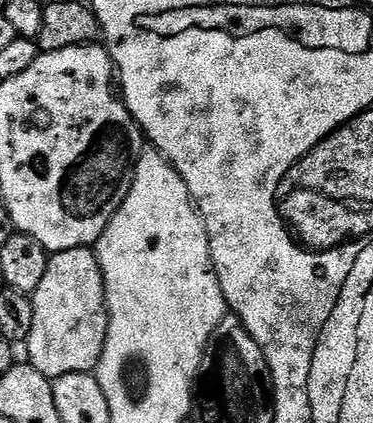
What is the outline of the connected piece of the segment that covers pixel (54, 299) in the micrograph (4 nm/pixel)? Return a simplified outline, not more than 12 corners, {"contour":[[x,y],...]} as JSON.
{"contour":[[94,249],[51,254],[26,361],[89,374],[107,339]]}

